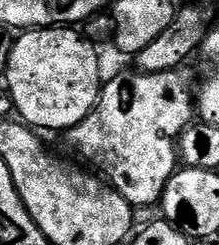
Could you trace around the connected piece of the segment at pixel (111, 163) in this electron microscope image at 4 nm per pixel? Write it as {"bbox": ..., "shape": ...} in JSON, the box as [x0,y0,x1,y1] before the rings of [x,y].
{"bbox":[68,72,195,206],"shape":[[[184,72],[172,73],[121,73],[104,82],[97,106],[81,120],[74,129],[68,130],[69,141],[103,174],[114,189],[120,191],[130,205],[156,206],[160,202],[167,183],[179,168],[177,138],[195,117],[195,89],[189,86]]]}

